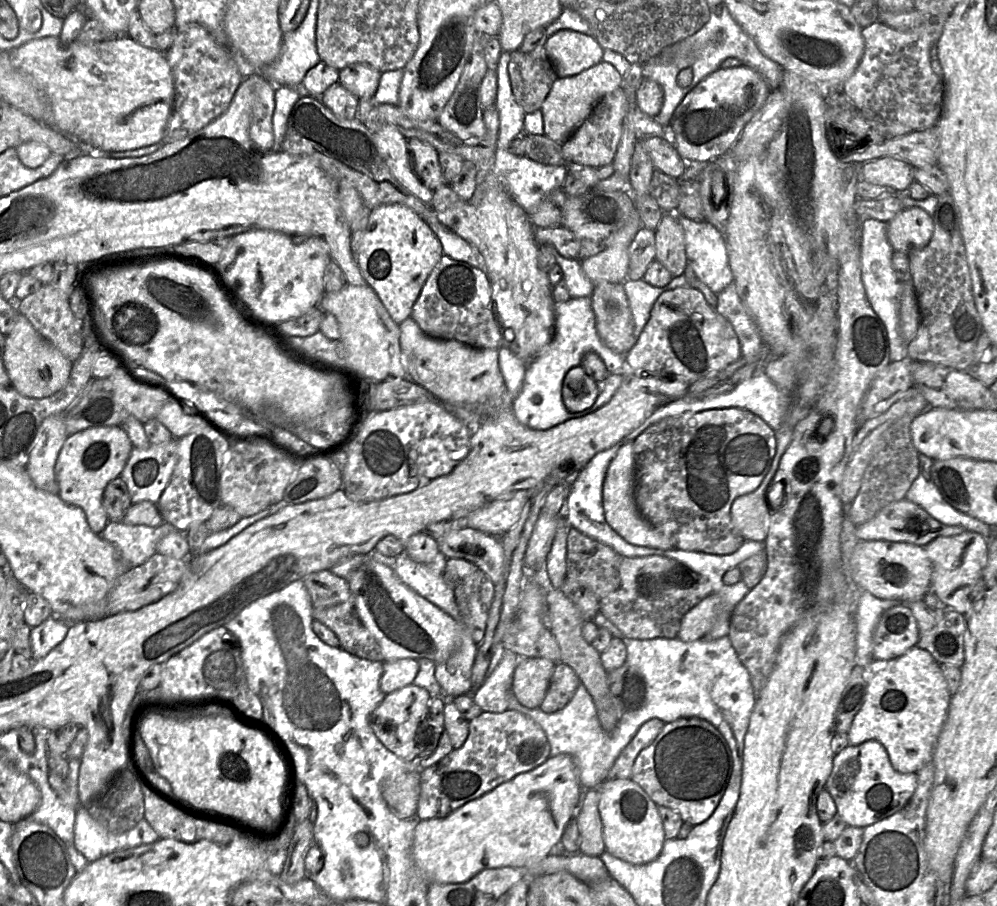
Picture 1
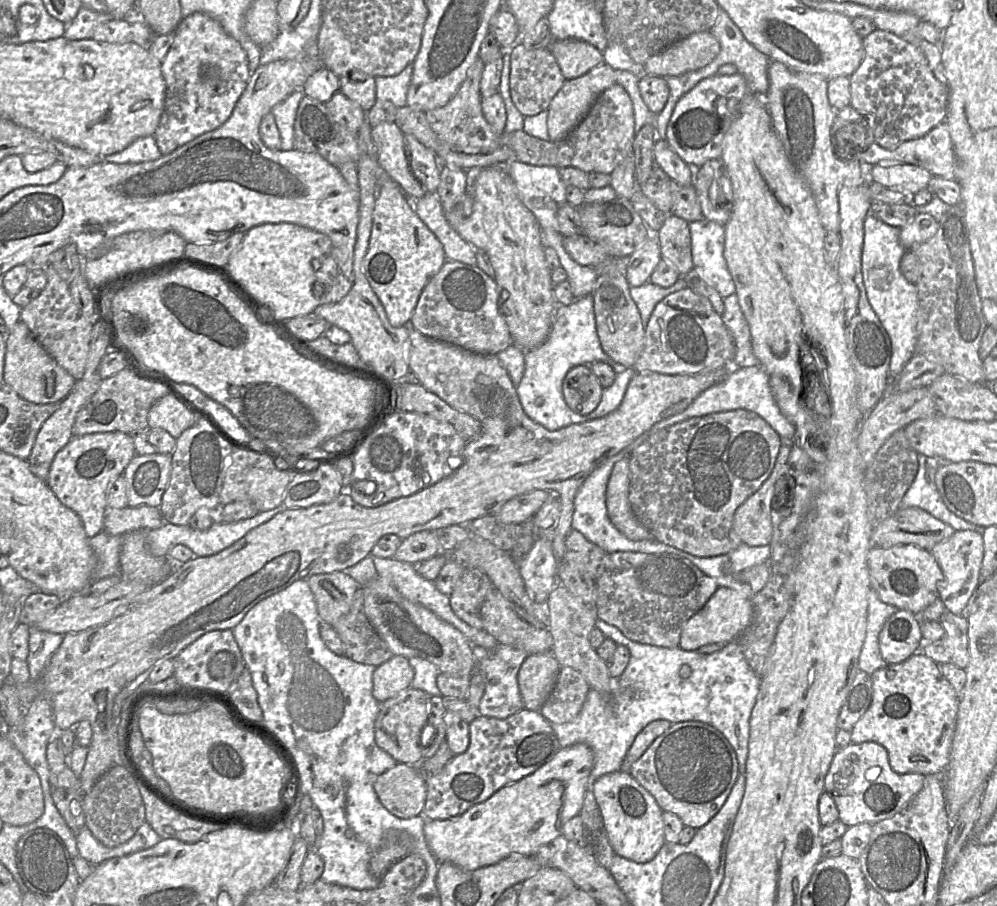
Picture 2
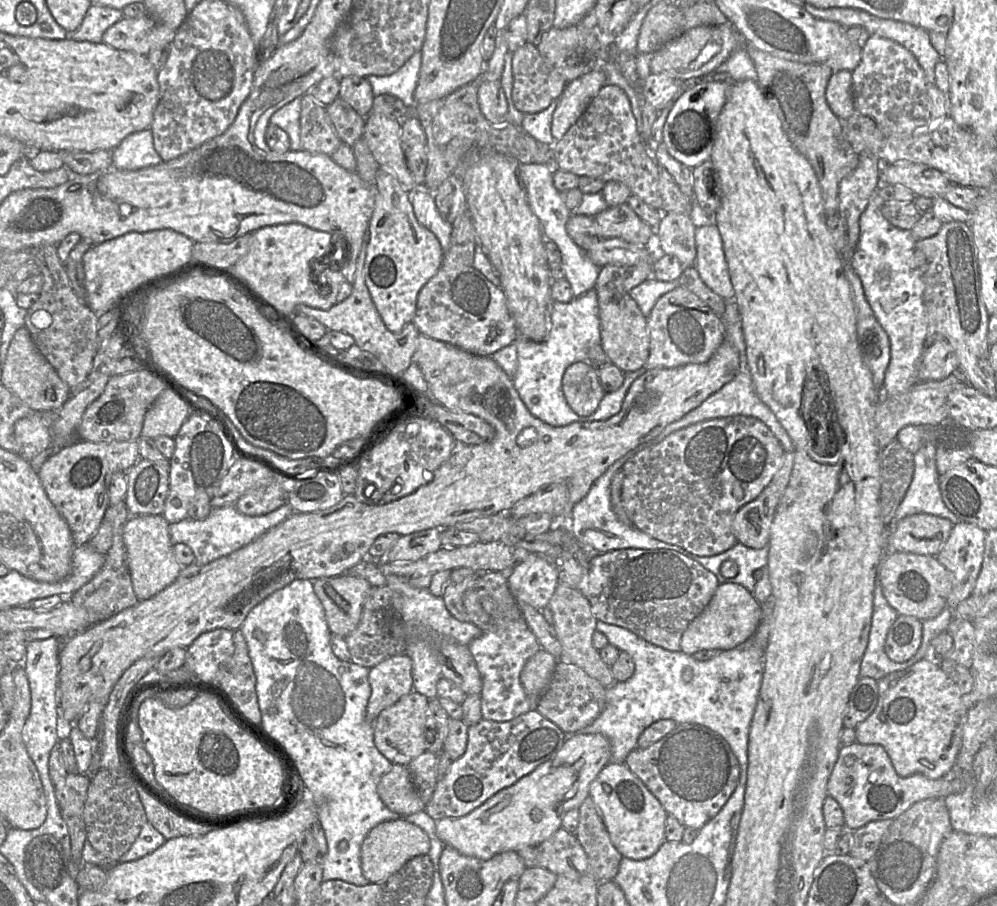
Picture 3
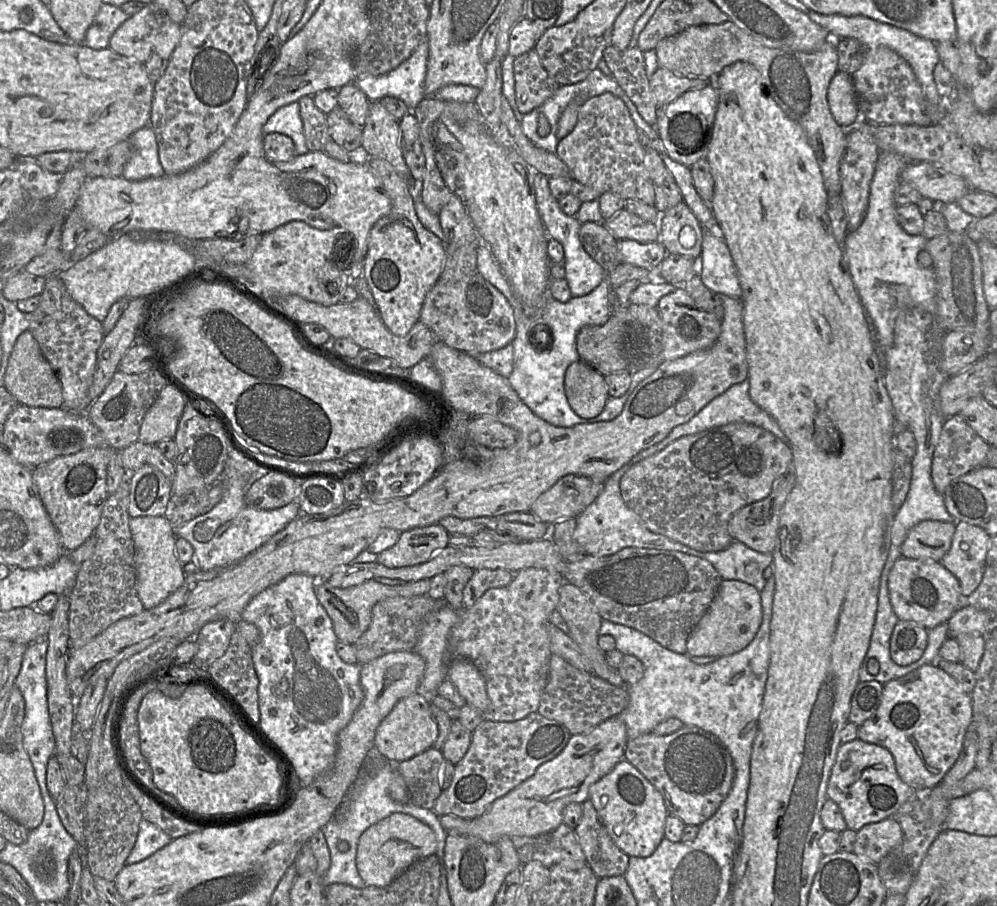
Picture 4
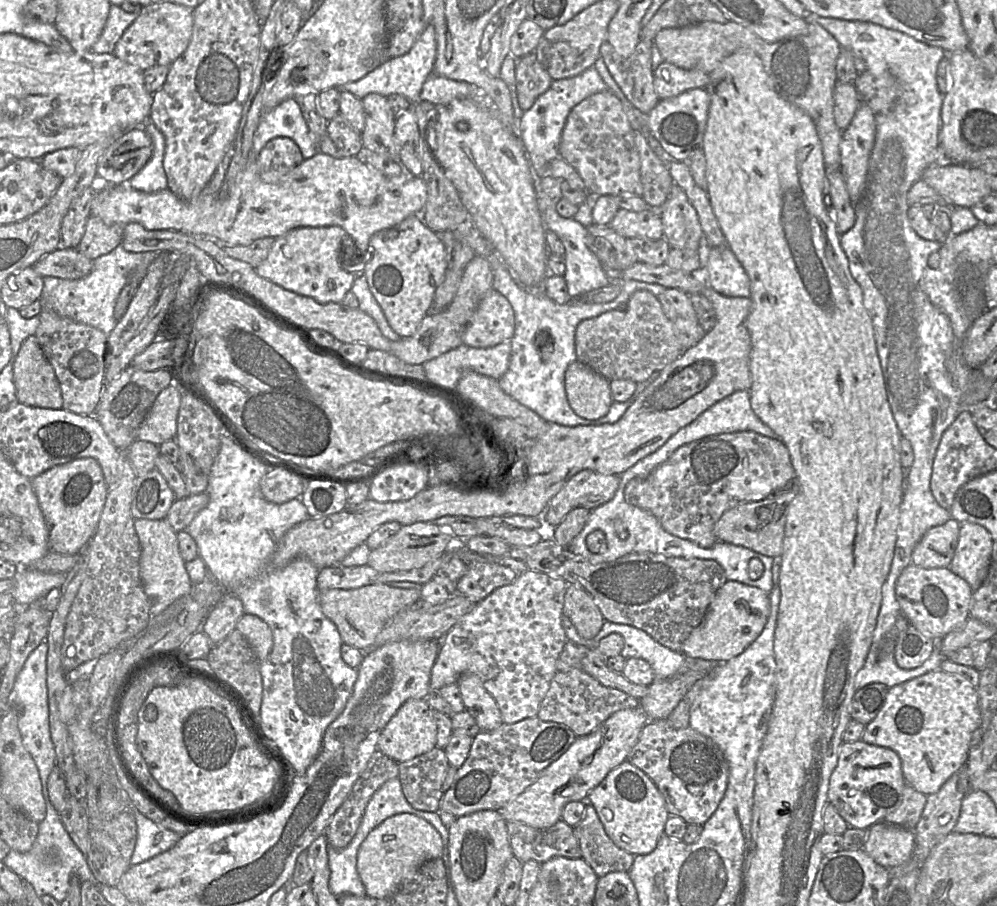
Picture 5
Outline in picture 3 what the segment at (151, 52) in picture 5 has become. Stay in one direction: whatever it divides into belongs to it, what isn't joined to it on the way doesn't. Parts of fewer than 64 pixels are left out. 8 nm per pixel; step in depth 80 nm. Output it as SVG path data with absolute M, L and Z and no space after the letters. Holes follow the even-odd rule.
M145 14L137 18L123 17L105 31L102 42L115 49L148 56L156 49L169 47L175 33L176 30Z

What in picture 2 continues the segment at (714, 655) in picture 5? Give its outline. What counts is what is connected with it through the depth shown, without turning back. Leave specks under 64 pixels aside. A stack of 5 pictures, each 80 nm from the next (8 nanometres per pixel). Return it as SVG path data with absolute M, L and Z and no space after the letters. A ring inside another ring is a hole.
M718 587L707 603L684 625L679 647L686 651L697 651L711 643L736 641L753 619L753 605L750 599L728 587Z

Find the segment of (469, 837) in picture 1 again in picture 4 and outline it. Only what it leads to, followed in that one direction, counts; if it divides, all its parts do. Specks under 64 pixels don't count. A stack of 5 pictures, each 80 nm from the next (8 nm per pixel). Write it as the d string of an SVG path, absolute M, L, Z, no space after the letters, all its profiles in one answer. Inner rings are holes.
M618 716L611 717L586 733L572 735L558 756L540 765L530 778L496 799L481 816L442 815L440 824L447 835L472 836L487 843L495 843L506 836L532 837L548 833L563 823L563 812L568 804L583 804L589 798L590 786L624 759L628 741L624 722Z

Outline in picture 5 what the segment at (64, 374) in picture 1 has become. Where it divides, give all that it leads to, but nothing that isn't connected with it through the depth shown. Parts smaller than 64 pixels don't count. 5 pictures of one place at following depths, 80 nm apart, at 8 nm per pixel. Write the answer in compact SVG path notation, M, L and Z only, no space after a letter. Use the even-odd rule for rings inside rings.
M35 336L27 337L15 356L13 382L18 403L53 410L63 408L60 384Z

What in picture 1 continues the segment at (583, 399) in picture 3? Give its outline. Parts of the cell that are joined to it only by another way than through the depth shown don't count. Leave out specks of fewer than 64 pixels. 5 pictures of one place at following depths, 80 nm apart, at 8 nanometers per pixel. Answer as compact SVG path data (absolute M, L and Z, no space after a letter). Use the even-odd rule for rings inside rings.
M581 367L571 368L562 384L562 401L571 412L582 412L590 408L600 392L600 384L593 380Z

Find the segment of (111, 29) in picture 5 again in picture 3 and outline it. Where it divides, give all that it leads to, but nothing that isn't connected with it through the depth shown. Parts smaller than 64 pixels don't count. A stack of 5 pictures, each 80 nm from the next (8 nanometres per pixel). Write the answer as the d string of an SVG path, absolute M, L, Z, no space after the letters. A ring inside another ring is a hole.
M92 5L79 28L68 33L69 38L76 41L101 43L105 31L124 17L121 10Z

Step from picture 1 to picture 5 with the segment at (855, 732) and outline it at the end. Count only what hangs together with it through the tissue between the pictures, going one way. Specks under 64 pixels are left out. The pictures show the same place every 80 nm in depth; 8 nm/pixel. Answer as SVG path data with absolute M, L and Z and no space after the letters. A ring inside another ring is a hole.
M941 669L927 672L921 676L903 682L901 684L890 687L886 695L886 700L882 706L878 715L866 725L865 730L862 735L862 739L865 743L873 744L881 747L890 748L895 751L902 763L902 770L905 782L910 784L920 793L928 796L930 794L936 793L943 786L943 784L961 767L967 765L967 760L969 757L969 752L971 749L971 741L973 738L973 733L981 727L981 713L978 702L978 693L975 687L973 687L965 679L949 674Z

